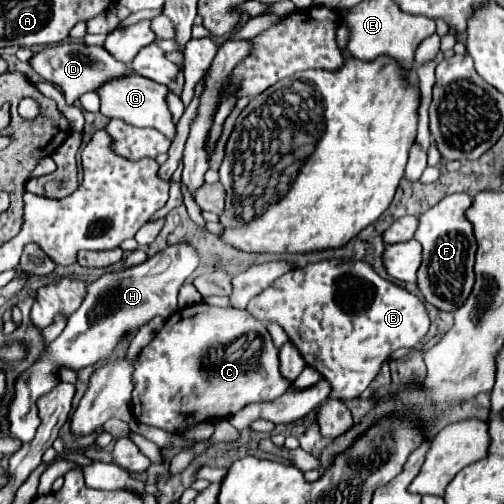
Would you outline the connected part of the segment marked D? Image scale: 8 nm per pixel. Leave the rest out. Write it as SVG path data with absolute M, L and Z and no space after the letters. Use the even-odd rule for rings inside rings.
M62 42L58 46L44 46L30 58L28 64L44 80L60 86L68 102L76 102L82 94L96 90L104 82L132 72L130 66L114 60L102 46L84 46L82 42Z

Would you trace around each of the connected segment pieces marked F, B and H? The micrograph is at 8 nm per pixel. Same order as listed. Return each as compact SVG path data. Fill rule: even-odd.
M452 194L440 200L436 206L426 210L418 218L418 230L414 238L422 244L422 266L418 268L418 290L428 304L434 304L442 312L454 312L474 288L474 254L476 240L472 234L472 226L466 220L464 212L470 208L468 194ZM468 278L468 292L464 292L464 282Z
M322 260L298 270L290 270L262 294L252 298L246 310L264 324L278 322L286 330L290 342L300 350L306 364L316 368L332 384L330 392L332 398L360 396L376 378L380 364L386 362L388 356L398 348L418 346L430 326L426 308L414 294L380 278L366 262L356 260L348 262Z
M188 244L170 246L164 252L152 256L150 260L120 270L120 272L108 272L100 276L96 282L88 286L86 298L80 304L80 308L70 314L68 324L64 332L48 346L46 354L36 362L32 368L28 368L16 382L16 396L10 404L10 432L12 436L20 438L22 442L30 442L40 426L36 401L42 395L48 393L59 382L58 370L64 368L84 368L92 366L104 358L110 356L118 340L132 328L146 324L154 316L168 318L172 316L178 306L178 290L184 284L188 276L196 270L200 264L200 256L196 250Z

